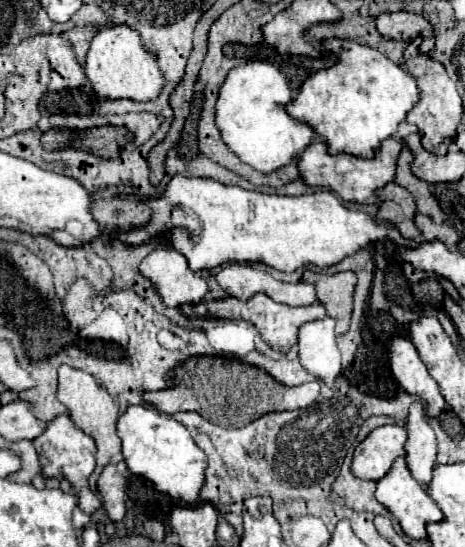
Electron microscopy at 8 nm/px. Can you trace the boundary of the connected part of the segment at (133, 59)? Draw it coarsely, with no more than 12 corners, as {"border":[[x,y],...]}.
{"border":[[127,24],[103,26],[85,74],[99,98],[149,102],[163,74]]}

